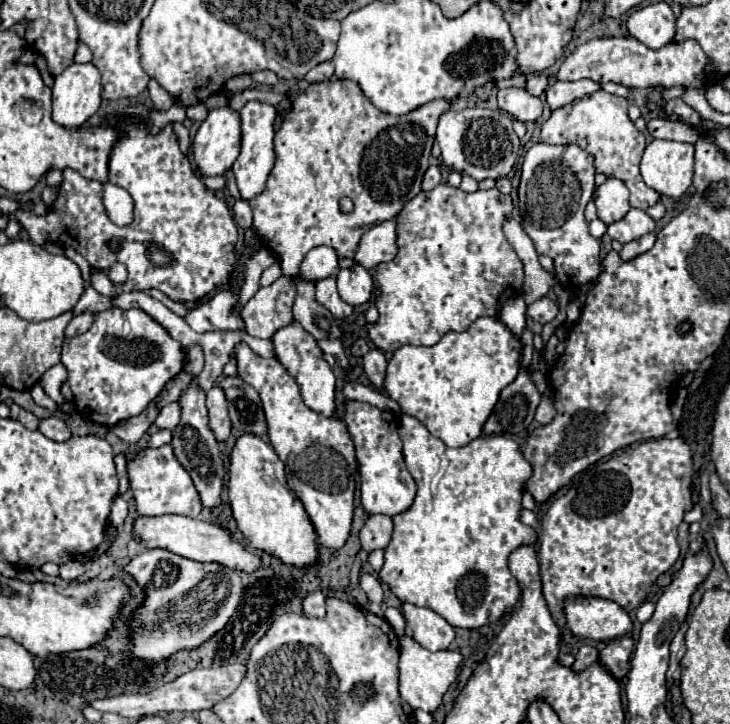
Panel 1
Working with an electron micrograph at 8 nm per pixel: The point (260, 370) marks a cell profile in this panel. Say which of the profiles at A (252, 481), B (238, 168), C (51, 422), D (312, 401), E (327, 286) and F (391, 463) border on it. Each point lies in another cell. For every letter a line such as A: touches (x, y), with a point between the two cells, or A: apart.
A: touches (293, 492)
B: apart
C: apart
D: touches (300, 391)
E: apart
F: touches (352, 442)

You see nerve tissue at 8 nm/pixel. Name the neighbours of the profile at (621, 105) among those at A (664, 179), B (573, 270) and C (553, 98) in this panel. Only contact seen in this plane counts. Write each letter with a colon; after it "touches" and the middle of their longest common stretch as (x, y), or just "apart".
A: touches (642, 177)
B: touches (575, 145)
C: touches (576, 98)

